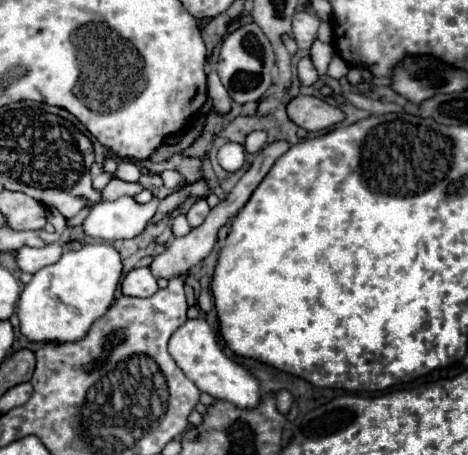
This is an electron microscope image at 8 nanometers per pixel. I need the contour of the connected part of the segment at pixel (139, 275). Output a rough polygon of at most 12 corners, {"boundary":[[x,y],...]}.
{"boundary":[[150,268],[128,272],[122,282],[126,296],[152,296],[158,292]]}

